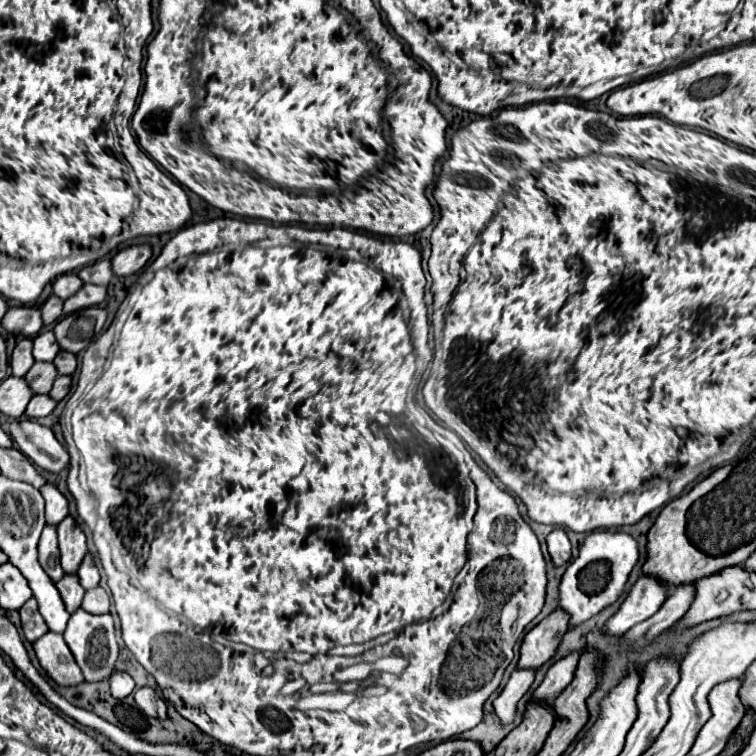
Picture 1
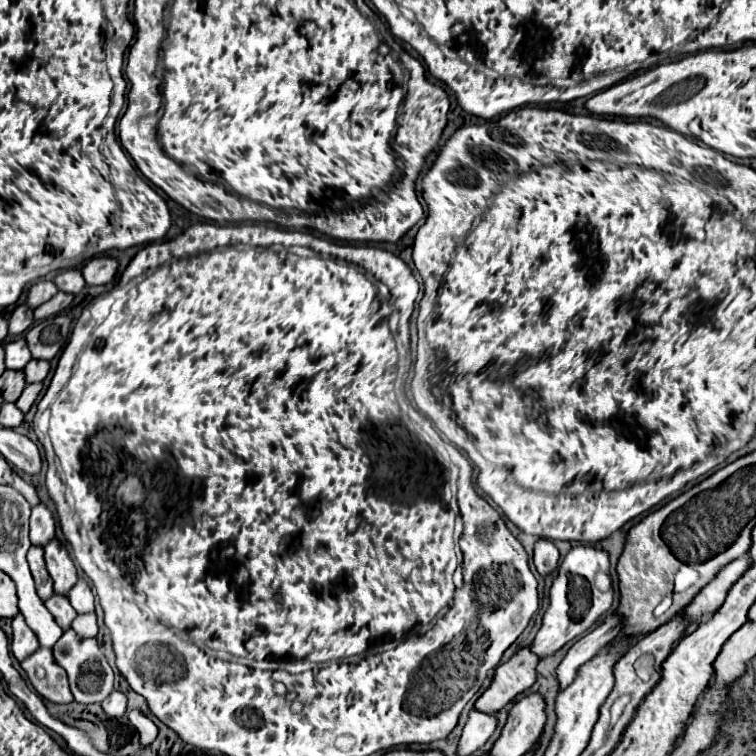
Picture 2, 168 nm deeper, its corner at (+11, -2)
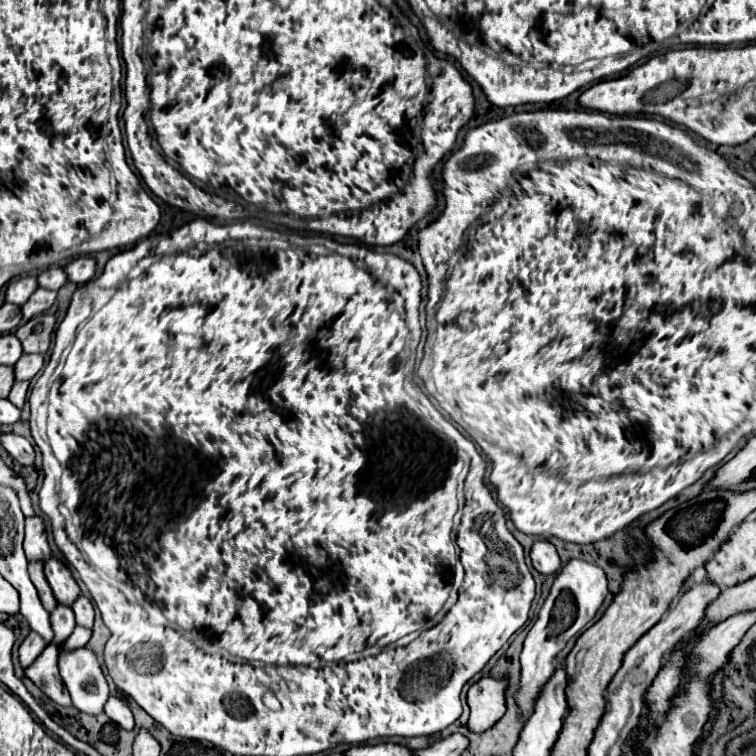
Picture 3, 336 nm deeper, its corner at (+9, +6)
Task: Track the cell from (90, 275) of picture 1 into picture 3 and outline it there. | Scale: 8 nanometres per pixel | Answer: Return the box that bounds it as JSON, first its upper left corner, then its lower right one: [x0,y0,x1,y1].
[37,267,67,291]

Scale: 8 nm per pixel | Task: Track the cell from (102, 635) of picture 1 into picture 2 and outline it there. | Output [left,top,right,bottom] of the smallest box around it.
[53,629,113,703]

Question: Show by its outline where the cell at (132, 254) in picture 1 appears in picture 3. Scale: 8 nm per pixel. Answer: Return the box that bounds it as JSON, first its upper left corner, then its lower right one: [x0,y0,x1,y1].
[63,257,95,285]

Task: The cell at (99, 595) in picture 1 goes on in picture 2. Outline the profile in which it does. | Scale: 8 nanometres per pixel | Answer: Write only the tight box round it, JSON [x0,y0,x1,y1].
[71,615,99,637]

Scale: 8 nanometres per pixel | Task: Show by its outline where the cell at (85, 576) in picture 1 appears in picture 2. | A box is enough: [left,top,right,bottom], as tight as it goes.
[69,579,95,613]

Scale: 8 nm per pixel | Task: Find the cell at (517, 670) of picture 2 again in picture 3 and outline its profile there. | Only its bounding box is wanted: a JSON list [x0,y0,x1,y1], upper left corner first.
[467,677,505,733]

